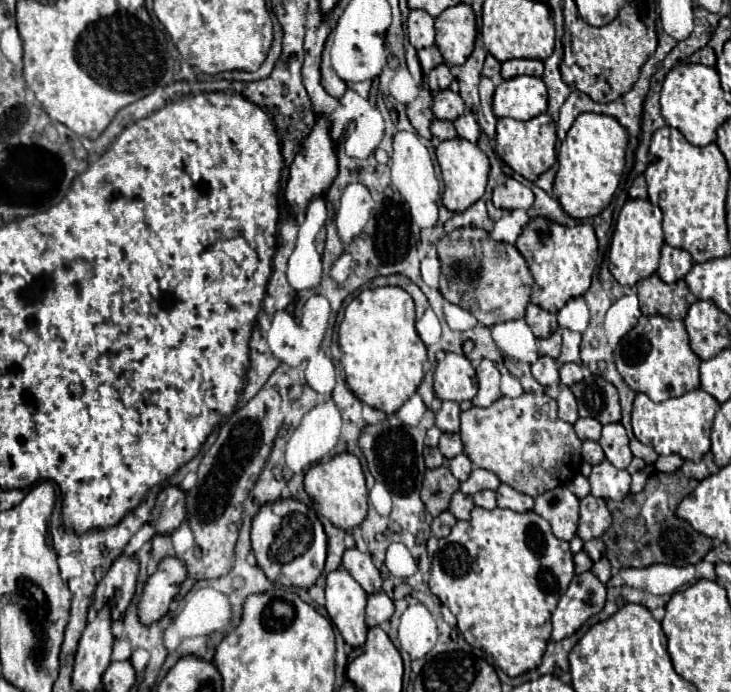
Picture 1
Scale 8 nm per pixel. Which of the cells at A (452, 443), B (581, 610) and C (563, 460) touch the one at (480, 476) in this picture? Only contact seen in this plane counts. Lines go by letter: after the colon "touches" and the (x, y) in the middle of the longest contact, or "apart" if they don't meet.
A: apart
B: apart
C: touches (489, 471)

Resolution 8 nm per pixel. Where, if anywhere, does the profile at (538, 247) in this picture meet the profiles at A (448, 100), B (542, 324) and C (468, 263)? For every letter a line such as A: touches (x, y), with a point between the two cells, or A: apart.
A: apart
B: touches (546, 309)
C: touches (525, 261)

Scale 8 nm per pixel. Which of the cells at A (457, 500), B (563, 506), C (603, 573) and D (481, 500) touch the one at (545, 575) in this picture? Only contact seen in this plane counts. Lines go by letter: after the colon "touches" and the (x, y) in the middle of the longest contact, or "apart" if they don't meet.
A: touches (467, 519)
B: touches (550, 526)
C: apart
D: touches (485, 508)

